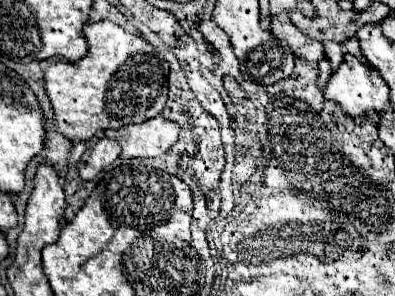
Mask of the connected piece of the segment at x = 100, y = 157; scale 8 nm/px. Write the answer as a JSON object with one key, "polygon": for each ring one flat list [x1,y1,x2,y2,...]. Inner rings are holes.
{"polygon":[[101,138,93,148,85,150,77,170,83,180,93,180,105,166,109,166,121,154,121,146,111,138]]}

